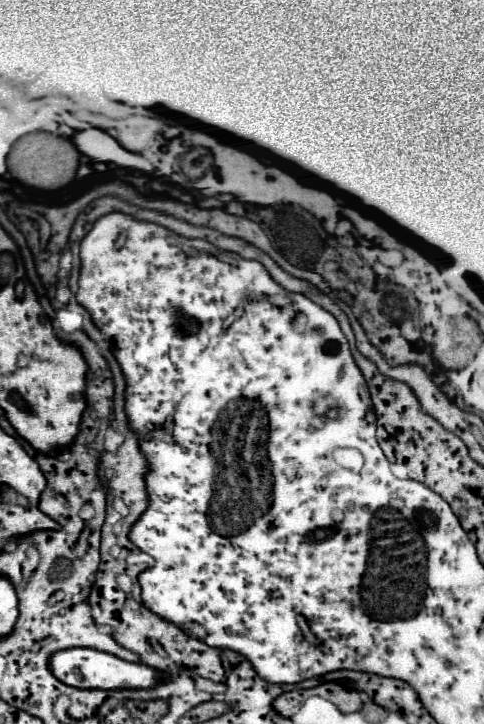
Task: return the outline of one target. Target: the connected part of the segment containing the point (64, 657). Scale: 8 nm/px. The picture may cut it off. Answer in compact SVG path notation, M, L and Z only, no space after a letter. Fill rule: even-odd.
M63 649L57 651L51 657L51 671L53 675L63 681L65 685L71 687L79 687L79 689L121 689L121 687L129 687L129 689L149 689L155 687L161 679L161 675L141 663L129 663L123 661L115 655L97 651L97 649Z

